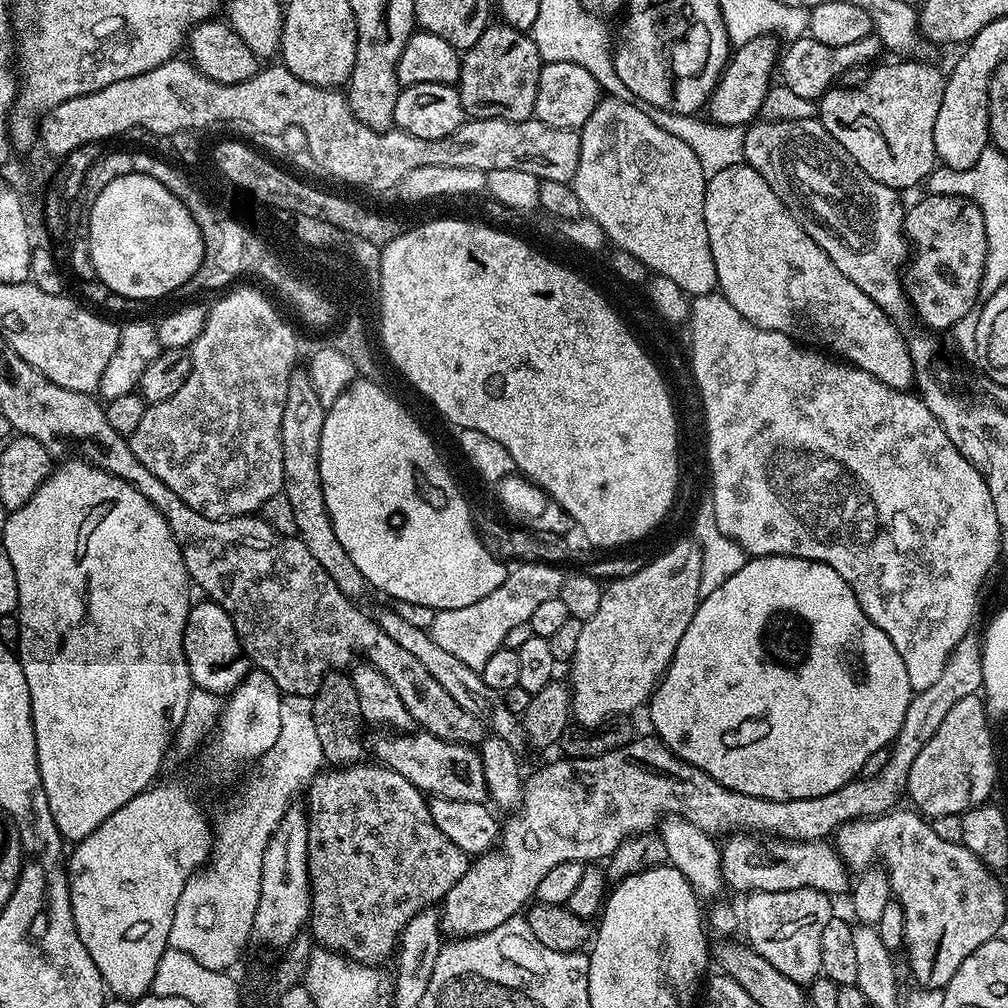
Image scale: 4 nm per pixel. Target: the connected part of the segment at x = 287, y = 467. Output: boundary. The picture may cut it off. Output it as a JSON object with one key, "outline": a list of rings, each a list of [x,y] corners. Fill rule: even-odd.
{"outline":[[[293,371],[290,386],[286,392],[286,406],[282,410],[282,466],[284,467],[284,496],[290,498],[290,506],[294,506],[295,535],[314,554],[314,559],[334,578],[334,586],[346,594],[346,598],[360,602],[370,592],[368,579],[354,566],[350,554],[338,542],[338,534],[334,534],[334,526],[330,522],[330,514],[326,510],[326,498],[322,494],[322,478],[320,477],[320,443],[322,442],[322,426],[326,409],[318,400],[318,390],[314,390],[314,382],[307,371]]]}

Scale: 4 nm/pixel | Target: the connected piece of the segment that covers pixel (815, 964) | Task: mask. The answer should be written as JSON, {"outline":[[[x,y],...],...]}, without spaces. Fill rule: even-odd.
{"outline":[[[813,888],[749,892],[743,900],[742,932],[744,928],[748,947],[762,954],[778,974],[786,974],[796,984],[807,986],[817,979],[822,966],[822,930],[834,915],[829,893]]]}

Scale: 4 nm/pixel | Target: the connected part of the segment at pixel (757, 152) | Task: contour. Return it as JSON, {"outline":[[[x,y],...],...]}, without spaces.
{"outline":[[[761,119],[759,122],[753,123],[751,127],[745,131],[744,134],[744,160],[754,170],[758,170],[758,174],[762,174],[762,178],[766,178],[766,186],[770,186],[770,190],[774,190],[774,194],[778,194],[778,198],[782,201],[793,214],[796,215],[797,220],[804,225],[804,229],[815,236],[818,243],[827,247],[828,257],[834,266],[838,267],[838,270],[842,271],[842,274],[846,278],[850,279],[867,297],[880,296],[880,302],[877,304],[883,312],[885,312],[890,319],[894,322],[901,322],[908,316],[910,316],[910,305],[907,295],[903,289],[902,281],[902,267],[907,263],[910,246],[907,236],[904,235],[904,214],[905,207],[900,202],[897,189],[886,186],[885,183],[874,181],[874,178],[870,177],[870,174],[866,173],[866,170],[862,166],[855,162],[854,158],[847,153],[846,148],[842,146],[837,139],[834,139],[830,133],[824,129],[824,125],[820,123],[819,119],[814,120],[766,120]]]}

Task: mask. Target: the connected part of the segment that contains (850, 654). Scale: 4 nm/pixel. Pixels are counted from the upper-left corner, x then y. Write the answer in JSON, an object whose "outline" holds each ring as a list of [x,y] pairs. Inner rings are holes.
{"outline":[[[758,556],[748,558],[736,574],[731,574],[722,586],[701,599],[694,610],[694,618],[690,618],[690,626],[686,626],[686,634],[682,634],[682,642],[678,642],[678,650],[674,650],[672,663],[650,697],[646,711],[652,719],[651,731],[678,759],[693,764],[722,786],[754,798],[805,800],[830,794],[846,786],[846,782],[857,779],[863,773],[866,758],[870,758],[874,750],[888,748],[896,739],[902,718],[906,718],[906,706],[910,706],[913,695],[906,662],[902,662],[898,650],[894,650],[894,642],[885,632],[878,630],[870,618],[866,618],[862,606],[858,606],[858,598],[854,598],[854,590],[850,590],[834,566],[797,556]]]}

